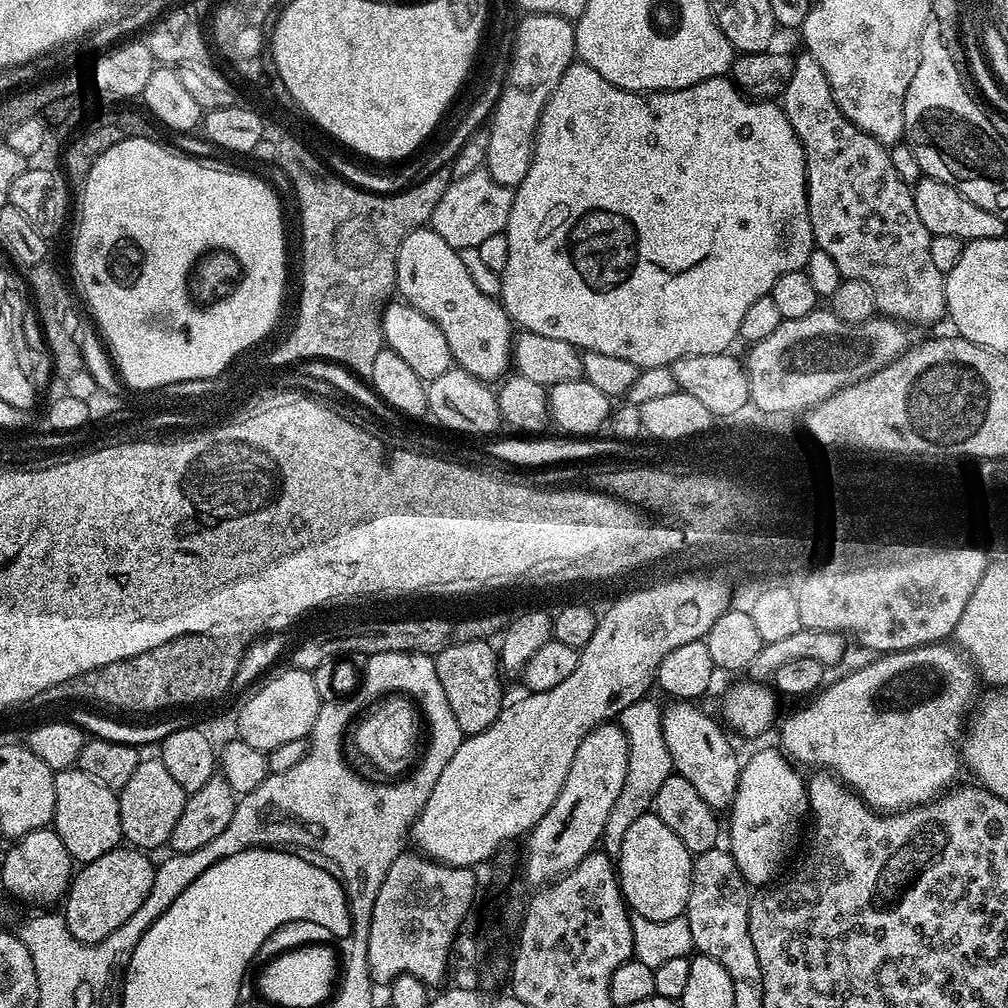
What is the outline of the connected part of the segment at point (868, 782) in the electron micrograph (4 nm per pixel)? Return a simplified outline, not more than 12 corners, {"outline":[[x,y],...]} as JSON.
{"outline":[[948,642],[889,652],[779,725],[869,808],[957,783],[982,684]]}

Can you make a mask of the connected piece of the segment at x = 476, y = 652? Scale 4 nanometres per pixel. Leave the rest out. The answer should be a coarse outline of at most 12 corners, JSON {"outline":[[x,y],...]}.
{"outline":[[458,642],[434,659],[465,736],[506,704],[497,649]]}

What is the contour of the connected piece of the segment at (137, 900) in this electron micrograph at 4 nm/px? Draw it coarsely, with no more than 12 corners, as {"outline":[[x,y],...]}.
{"outline":[[121,846],[73,875],[62,915],[83,944],[146,902],[156,864]]}

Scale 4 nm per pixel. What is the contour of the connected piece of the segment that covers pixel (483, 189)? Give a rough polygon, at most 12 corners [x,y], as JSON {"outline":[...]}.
{"outline":[[480,169],[448,184],[432,231],[456,251],[507,229],[513,189]]}

